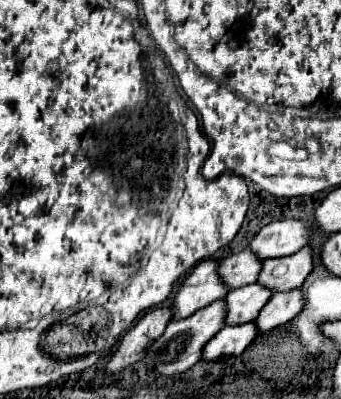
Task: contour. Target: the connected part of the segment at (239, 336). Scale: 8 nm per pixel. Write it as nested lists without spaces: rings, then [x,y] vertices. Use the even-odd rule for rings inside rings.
[[[253,321],[243,325],[227,325],[215,335],[215,339],[205,345],[203,359],[219,359],[221,355],[241,355],[257,333],[259,331]]]

